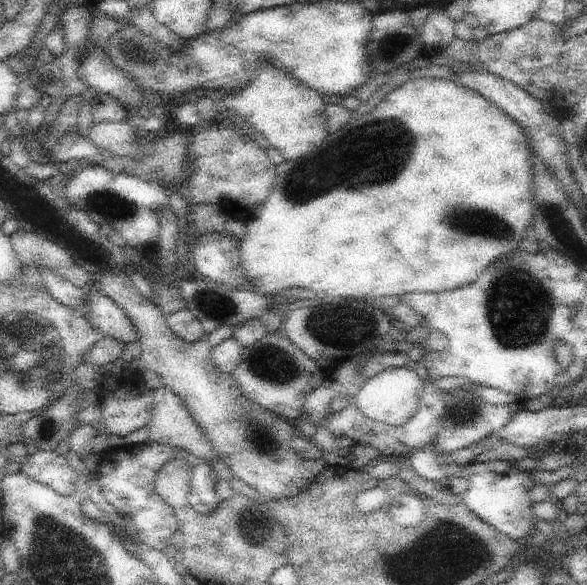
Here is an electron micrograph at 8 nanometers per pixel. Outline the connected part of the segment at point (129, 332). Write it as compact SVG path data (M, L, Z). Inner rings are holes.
M88 287L88 320L104 335L120 339L123 344L138 340L137 332L126 313L111 298L100 293L96 287Z

